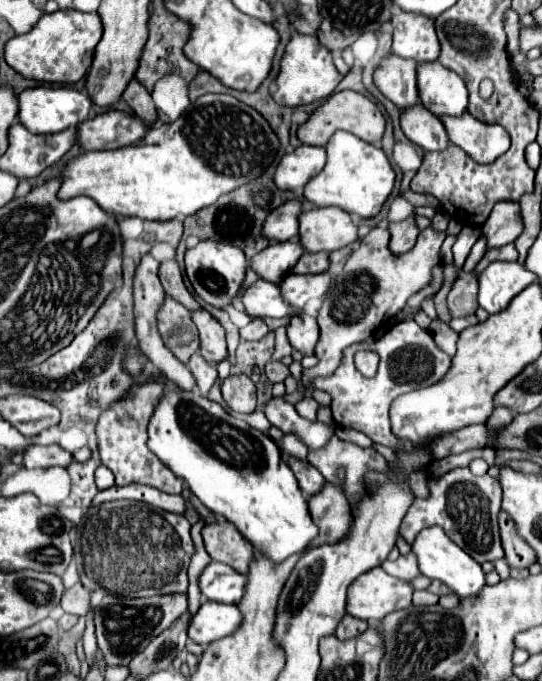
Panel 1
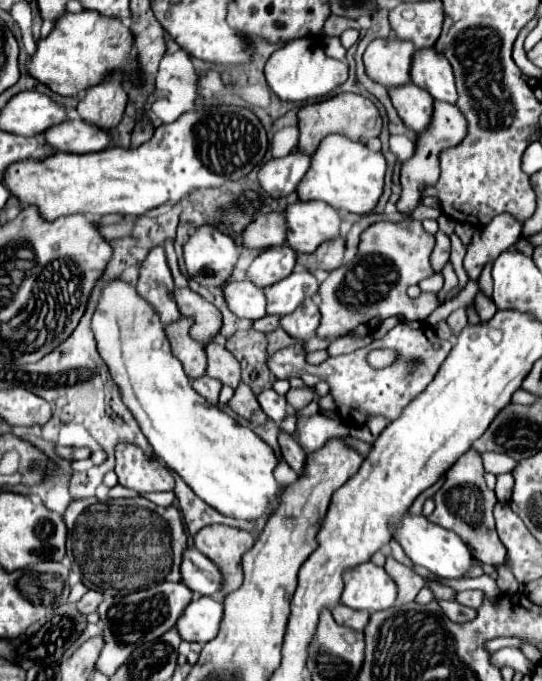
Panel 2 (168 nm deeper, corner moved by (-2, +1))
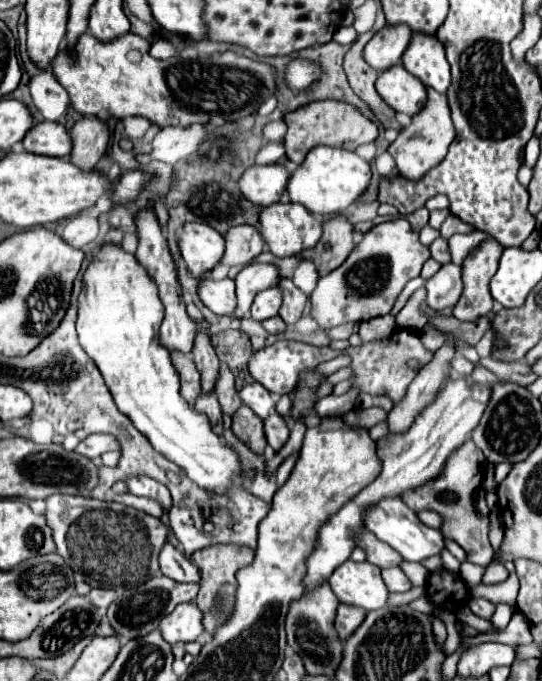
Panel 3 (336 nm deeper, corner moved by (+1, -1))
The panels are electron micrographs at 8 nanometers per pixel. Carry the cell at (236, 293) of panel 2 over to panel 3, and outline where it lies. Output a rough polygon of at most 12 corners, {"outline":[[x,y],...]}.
{"outline":[[201,279],[197,295],[217,315],[233,315],[235,285]]}

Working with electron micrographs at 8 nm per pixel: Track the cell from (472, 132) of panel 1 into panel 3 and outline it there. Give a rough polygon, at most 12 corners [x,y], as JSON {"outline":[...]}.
{"outline":[[447,97],[427,105],[387,149],[405,179],[445,159],[455,127]]}

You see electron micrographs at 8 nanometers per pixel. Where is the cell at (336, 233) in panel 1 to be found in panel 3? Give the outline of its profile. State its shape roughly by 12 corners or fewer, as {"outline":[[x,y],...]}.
{"outline":[[299,203],[261,211],[259,233],[275,257],[315,247],[321,219]]}

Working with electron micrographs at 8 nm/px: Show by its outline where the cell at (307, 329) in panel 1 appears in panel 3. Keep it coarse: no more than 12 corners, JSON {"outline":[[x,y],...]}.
{"outline":[[279,279],[283,293],[279,315],[293,325],[307,303],[307,297],[291,279]]}

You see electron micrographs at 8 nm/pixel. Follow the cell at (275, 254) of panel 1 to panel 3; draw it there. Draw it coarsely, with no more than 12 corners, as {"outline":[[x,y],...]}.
{"outline":[[249,263],[235,277],[235,317],[247,317],[253,297],[275,287],[275,265]]}

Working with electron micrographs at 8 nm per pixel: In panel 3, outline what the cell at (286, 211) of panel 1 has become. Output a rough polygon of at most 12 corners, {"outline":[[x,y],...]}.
{"outline":[[251,225],[225,233],[223,265],[249,265],[263,251]]}

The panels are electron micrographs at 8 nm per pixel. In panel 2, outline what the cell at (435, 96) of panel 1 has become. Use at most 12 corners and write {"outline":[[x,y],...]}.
{"outline":[[434,49],[414,53],[414,85],[458,101],[452,67]]}

